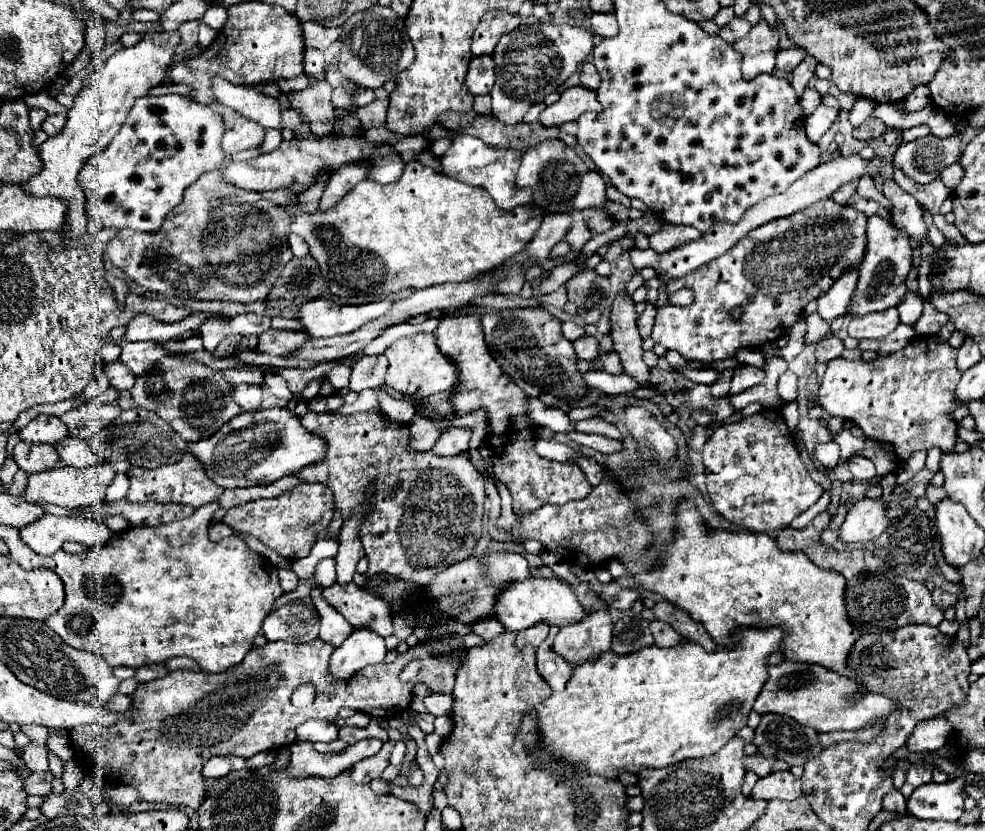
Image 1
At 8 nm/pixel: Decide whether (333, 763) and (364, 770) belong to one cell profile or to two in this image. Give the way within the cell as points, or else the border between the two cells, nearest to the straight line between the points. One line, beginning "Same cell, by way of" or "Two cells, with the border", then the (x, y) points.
Two cells, with the border (349, 770), (356, 762), (378, 754), (385, 743)

